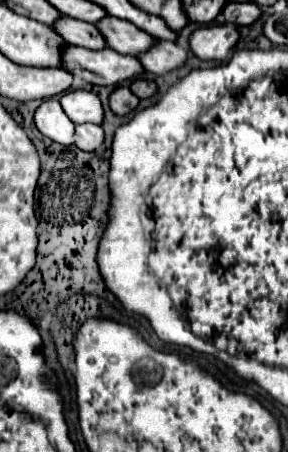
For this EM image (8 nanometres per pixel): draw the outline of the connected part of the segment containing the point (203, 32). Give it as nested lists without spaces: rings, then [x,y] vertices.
[[[211,23],[195,29],[189,39],[191,51],[203,61],[227,61],[239,41],[239,29],[231,23]]]

